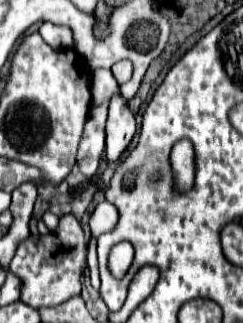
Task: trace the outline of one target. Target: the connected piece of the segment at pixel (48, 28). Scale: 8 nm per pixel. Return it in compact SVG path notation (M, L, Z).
M44 22L38 32L44 38L44 42L48 42L52 48L70 48L72 46L72 30L66 26Z

